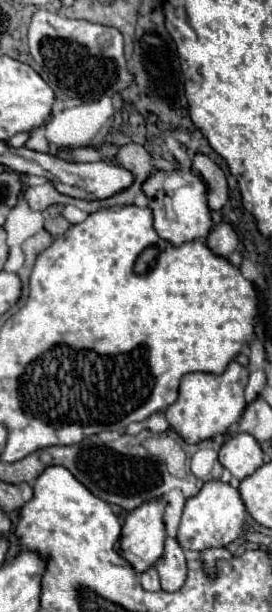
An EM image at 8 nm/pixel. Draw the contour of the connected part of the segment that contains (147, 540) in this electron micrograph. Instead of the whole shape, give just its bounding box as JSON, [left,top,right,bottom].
[120,498,166,572]

